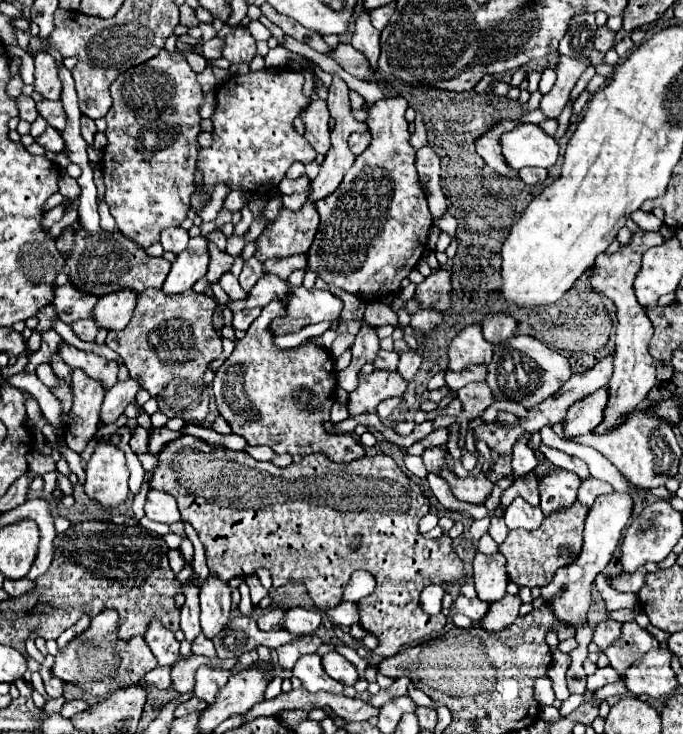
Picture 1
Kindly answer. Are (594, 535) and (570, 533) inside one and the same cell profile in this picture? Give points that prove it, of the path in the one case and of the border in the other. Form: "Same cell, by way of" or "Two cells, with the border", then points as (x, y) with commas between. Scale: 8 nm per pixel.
Two cells, with the border (541, 587), (548, 585), (561, 567), (570, 565), (581, 554), (584, 543), (584, 522), (589, 509)

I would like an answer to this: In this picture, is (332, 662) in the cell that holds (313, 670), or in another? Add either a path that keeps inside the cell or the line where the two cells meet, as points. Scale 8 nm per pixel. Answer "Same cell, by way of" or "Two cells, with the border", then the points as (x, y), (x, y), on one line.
Two cells, with the border (322, 656), (323, 669), (325, 669), (325, 671), (333, 679), (335, 679), (335, 681), (342, 683), (344, 686)

